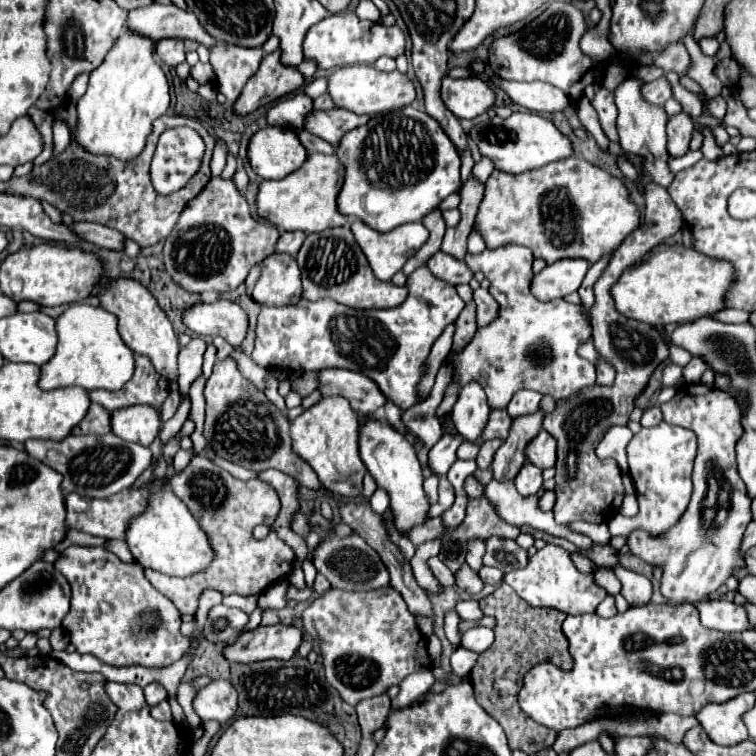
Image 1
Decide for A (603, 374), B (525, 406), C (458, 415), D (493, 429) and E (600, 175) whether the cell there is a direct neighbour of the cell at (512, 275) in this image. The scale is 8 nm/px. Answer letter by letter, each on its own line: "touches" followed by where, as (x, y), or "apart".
A: touches (596, 376)
B: touches (523, 388)
C: touches (483, 389)
D: touches (498, 408)
E: touches (515, 244)

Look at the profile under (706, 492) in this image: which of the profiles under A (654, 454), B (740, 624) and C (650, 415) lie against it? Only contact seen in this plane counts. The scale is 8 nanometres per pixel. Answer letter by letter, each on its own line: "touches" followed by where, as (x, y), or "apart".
A: touches (690, 479)
B: touches (703, 599)
C: touches (661, 412)

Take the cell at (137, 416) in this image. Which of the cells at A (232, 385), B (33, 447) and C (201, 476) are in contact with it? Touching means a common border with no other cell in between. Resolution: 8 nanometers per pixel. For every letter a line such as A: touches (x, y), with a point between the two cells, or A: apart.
A: apart
B: touches (128, 440)
C: apart

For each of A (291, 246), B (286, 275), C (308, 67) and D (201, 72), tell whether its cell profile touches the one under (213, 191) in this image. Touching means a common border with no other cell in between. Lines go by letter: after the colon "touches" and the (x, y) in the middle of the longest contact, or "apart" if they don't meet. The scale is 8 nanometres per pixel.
A: touches (277, 241)
B: touches (257, 265)
C: apart
D: apart

